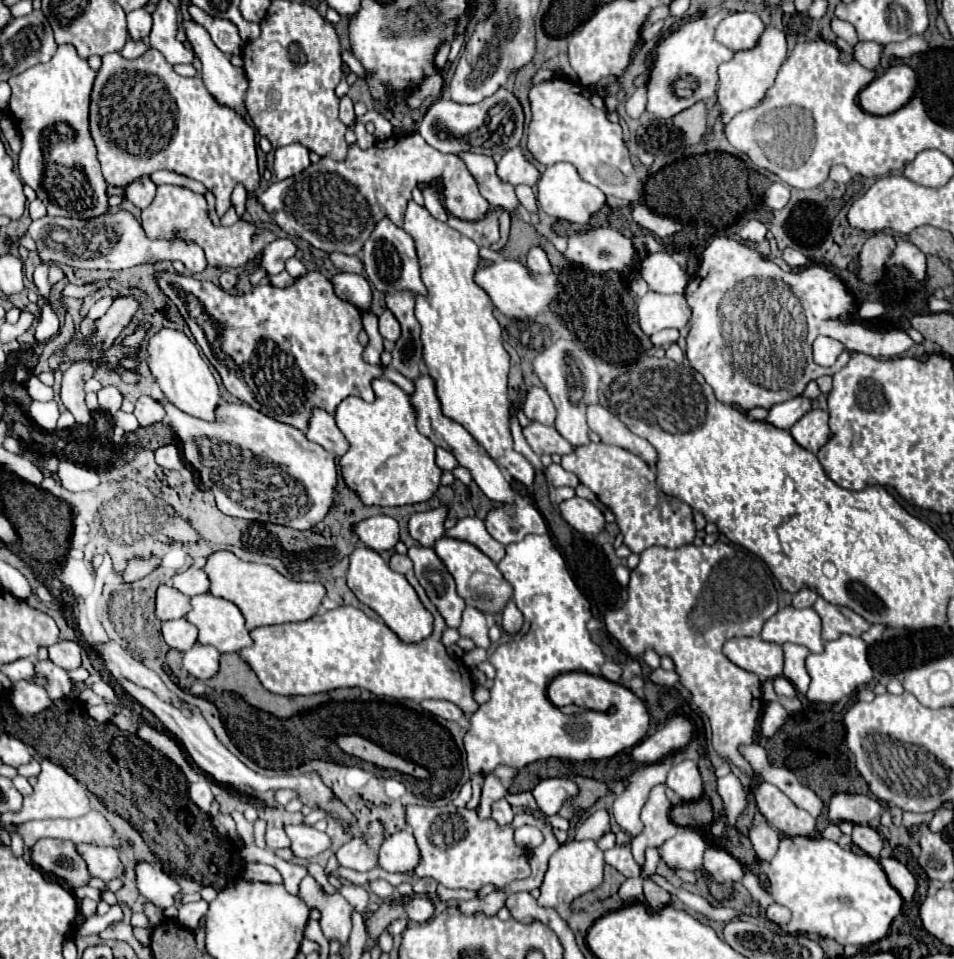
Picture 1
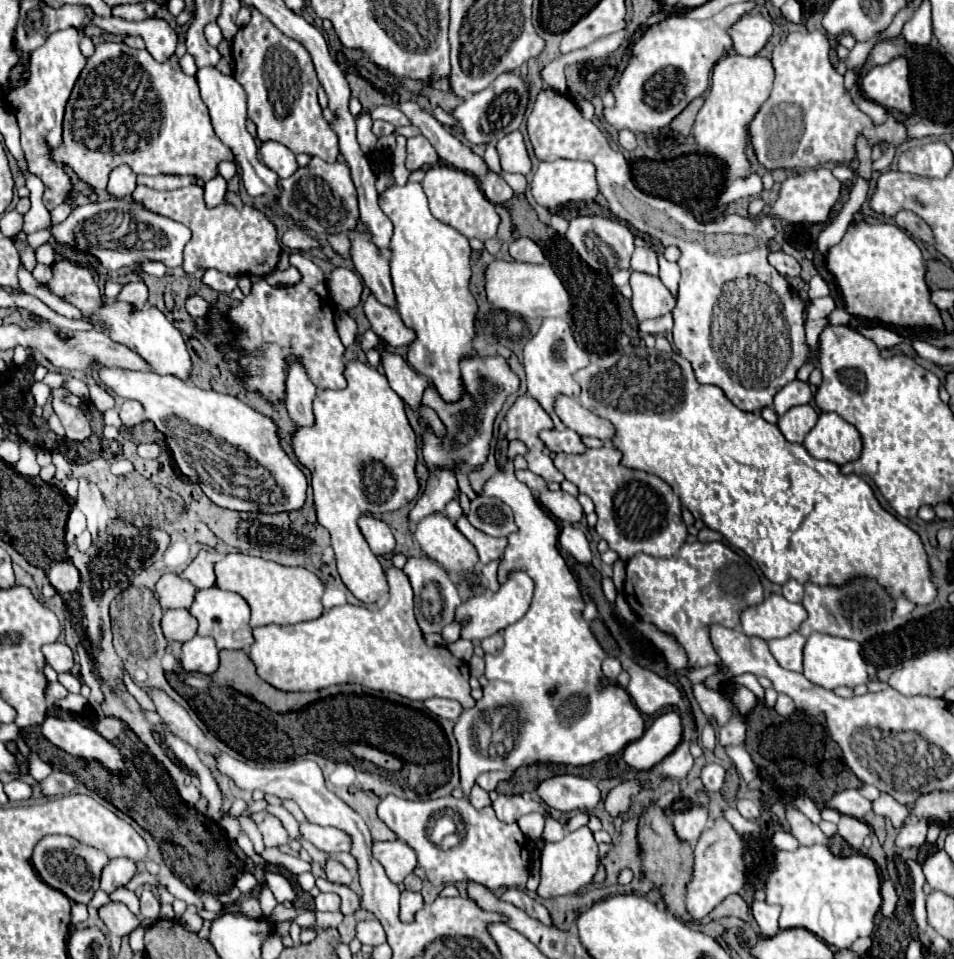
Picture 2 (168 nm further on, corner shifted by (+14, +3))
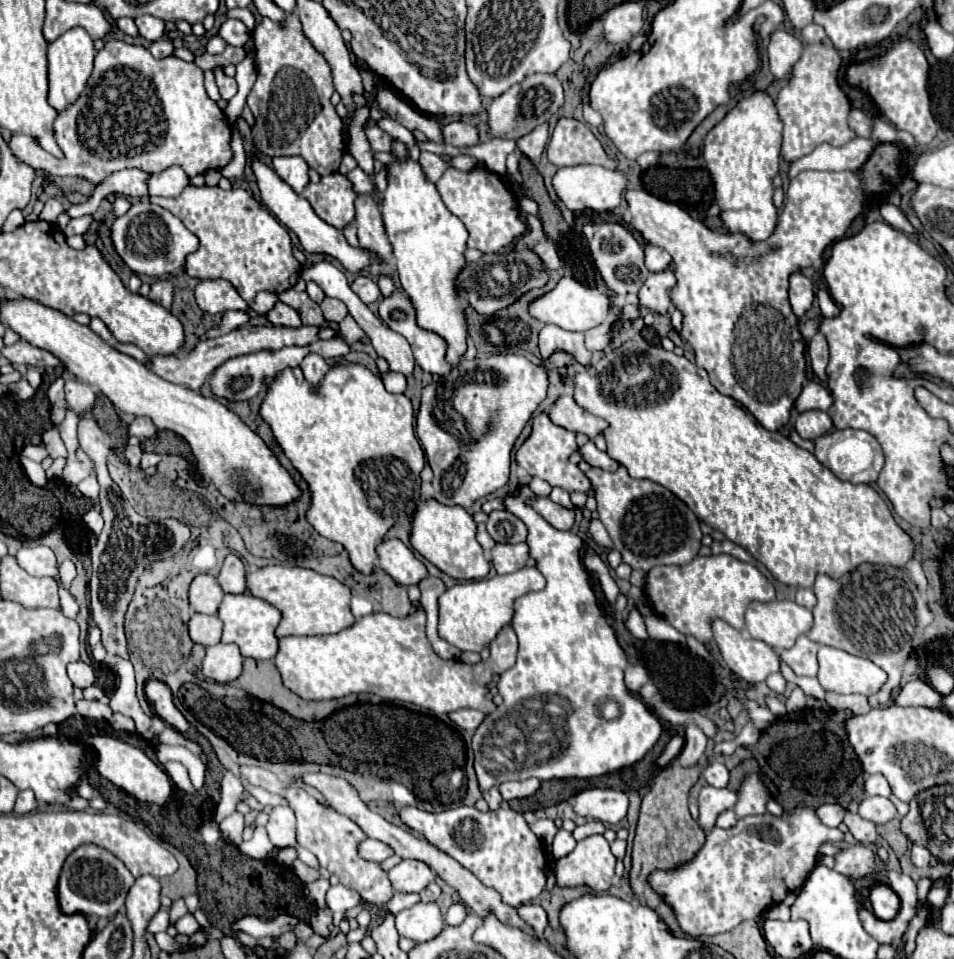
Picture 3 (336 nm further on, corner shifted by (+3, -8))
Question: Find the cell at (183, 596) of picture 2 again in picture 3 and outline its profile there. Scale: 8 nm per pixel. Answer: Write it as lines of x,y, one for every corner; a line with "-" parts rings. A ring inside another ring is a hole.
199,574
189,588
189,600
191,606
201,614
217,614
219,604
223,600
223,588
219,588
219,582
215,576

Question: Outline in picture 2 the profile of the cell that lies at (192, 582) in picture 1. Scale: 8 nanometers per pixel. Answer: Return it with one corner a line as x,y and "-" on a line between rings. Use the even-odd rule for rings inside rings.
202,549
196,559
180,573
180,577
184,577
186,581
192,581
192,585
196,585
196,589
206,589
212,587
216,581
214,575
214,567
212,567
212,559
208,557
208,551

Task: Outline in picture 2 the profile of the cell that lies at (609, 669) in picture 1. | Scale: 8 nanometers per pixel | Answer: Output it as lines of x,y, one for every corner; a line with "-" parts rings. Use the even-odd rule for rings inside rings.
614,657
604,659
604,663
602,663
602,673
604,673
606,679
616,681
616,677
618,677
620,671
622,671
622,667
620,667
620,661
618,661
618,659
614,659

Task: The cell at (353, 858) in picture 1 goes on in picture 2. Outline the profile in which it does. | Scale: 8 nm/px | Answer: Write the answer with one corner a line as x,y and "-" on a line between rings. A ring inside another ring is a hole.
328,857
326,861
326,879
338,885
350,885
352,883
352,873
334,857

